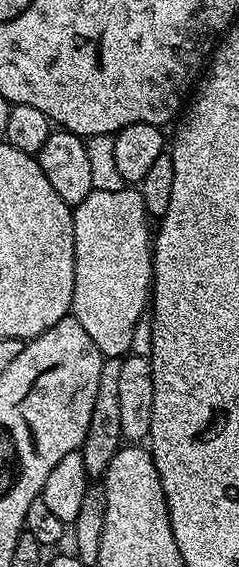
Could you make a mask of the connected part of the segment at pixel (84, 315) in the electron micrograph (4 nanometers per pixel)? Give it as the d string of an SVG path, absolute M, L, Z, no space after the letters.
M140 189L117 192L93 190L78 206L72 207L75 228L75 288L72 317L83 324L87 336L105 358L121 358L133 348L135 328L146 317L153 289L153 244L150 219L145 212Z

